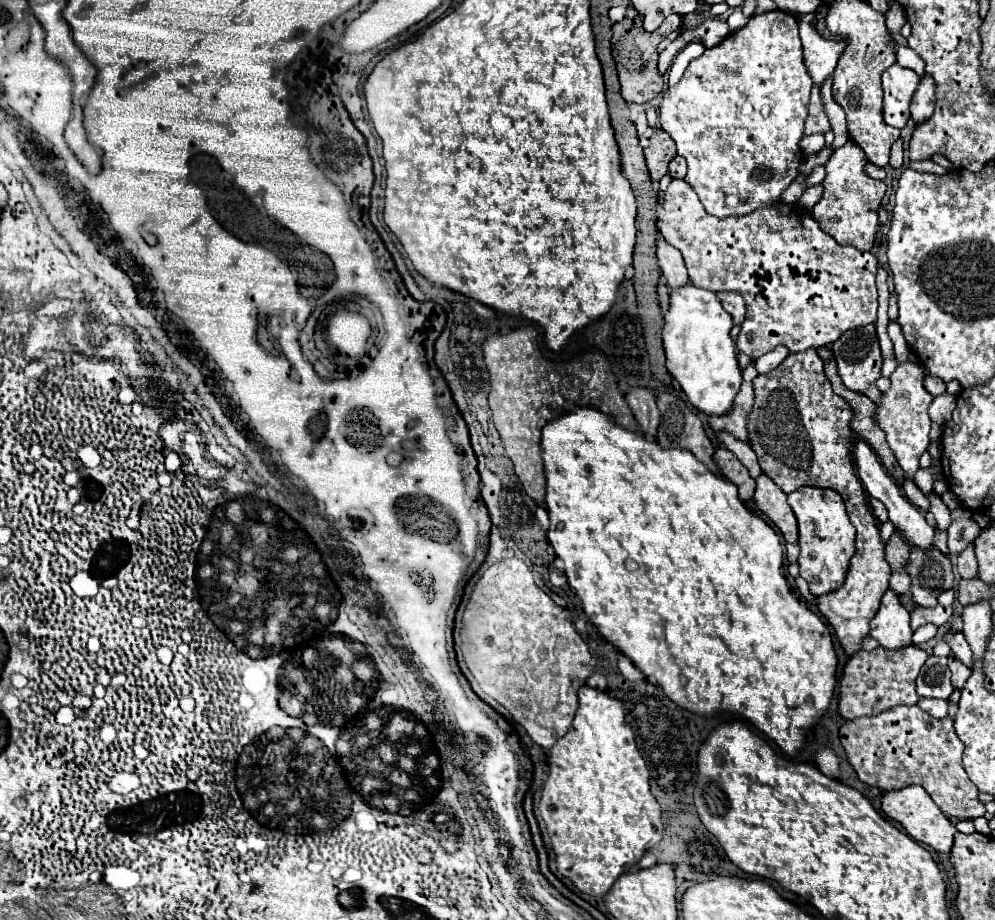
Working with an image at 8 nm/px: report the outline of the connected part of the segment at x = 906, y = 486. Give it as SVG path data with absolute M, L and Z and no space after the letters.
M905 479L905 481L903 481L903 495L905 495L915 507L919 507L919 509L923 509L923 511L929 511L929 501L927 501L927 497L921 493L921 489L919 489L911 479Z

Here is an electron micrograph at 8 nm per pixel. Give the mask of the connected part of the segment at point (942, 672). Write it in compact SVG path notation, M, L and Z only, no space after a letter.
M927 657L925 665L917 677L917 695L931 699L949 699L953 693L951 671L947 667L947 657Z

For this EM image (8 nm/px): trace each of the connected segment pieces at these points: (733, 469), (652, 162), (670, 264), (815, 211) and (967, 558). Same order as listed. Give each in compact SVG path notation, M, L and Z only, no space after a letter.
M721 447L721 449L715 451L713 461L715 461L717 467L721 469L723 477L737 485L737 489L739 489L739 499L741 499L741 501L749 501L749 499L753 497L753 491L755 491L755 479L751 479L751 475L749 475L747 469L739 463L739 459L735 459L735 455L731 455L727 449Z
M657 129L651 137L649 137L649 145L645 147L645 161L649 167L649 175L653 183L659 183L659 179L663 175L667 175L667 165L669 161L675 157L675 143L673 139Z
M657 241L657 265L669 287L681 287L683 283L689 283L683 257L667 241Z
M847 141L841 149L835 149L829 163L827 163L827 177L823 181L823 197L821 201L811 209L811 215L821 223L821 227L841 245L853 245L859 251L869 251L875 243L875 235L879 231L879 207L881 201L885 197L885 183L883 181L875 181L871 177L865 175L863 167L865 167L867 159L863 155L863 151L859 151L859 147L855 147L851 141Z
M969 545L957 559L957 573L961 579L973 579L977 577L977 561L975 561L975 551L973 545Z

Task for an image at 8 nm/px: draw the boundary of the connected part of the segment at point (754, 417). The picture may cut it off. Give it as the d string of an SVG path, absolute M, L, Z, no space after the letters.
M815 349L791 353L775 371L753 379L755 403L747 415L749 445L757 453L759 467L785 493L799 487L827 487L843 497L847 515L857 529L857 551L851 559L843 585L817 599L817 609L831 623L843 651L851 657L869 635L869 621L879 607L883 591L889 589L891 569L883 559L885 545L879 537L879 523L873 517L863 485L855 475L851 457L853 431L849 429L851 407L831 391L823 375L823 361Z

